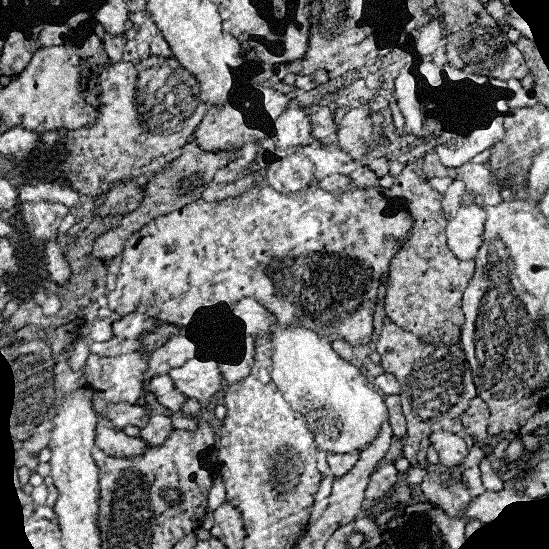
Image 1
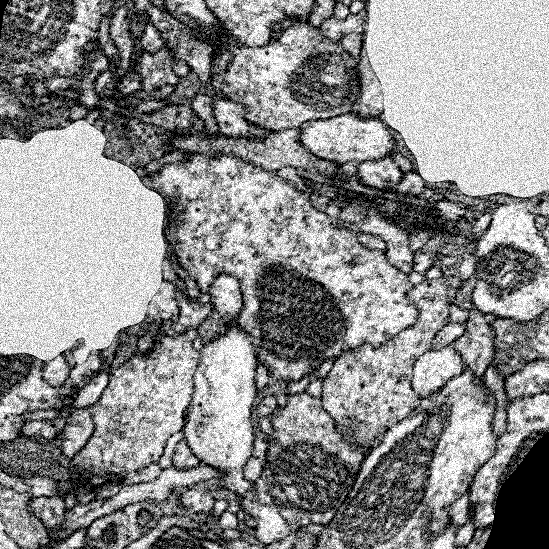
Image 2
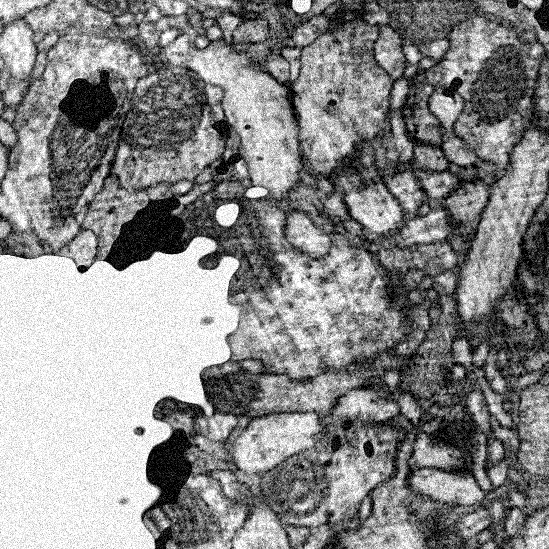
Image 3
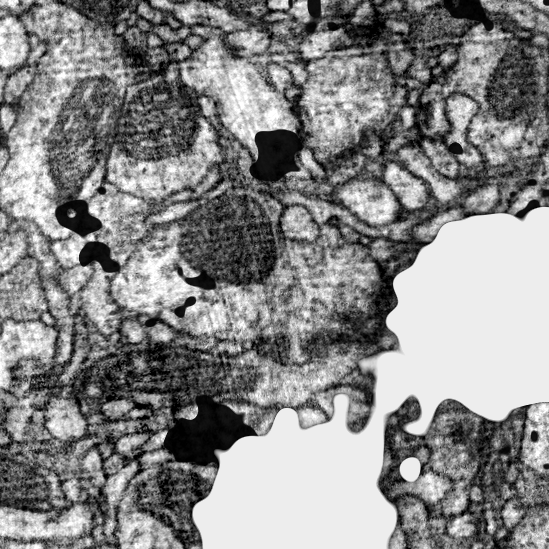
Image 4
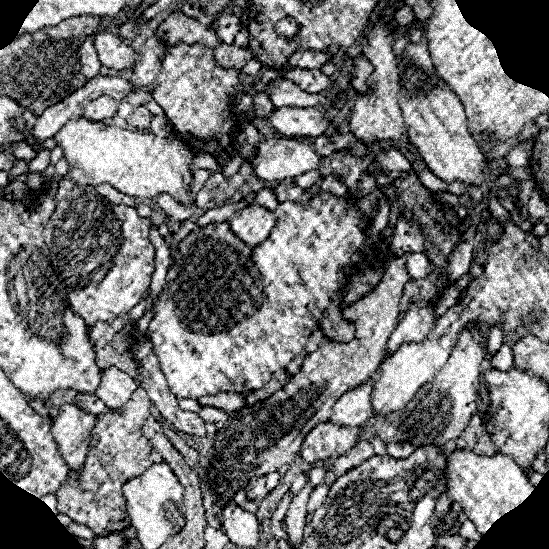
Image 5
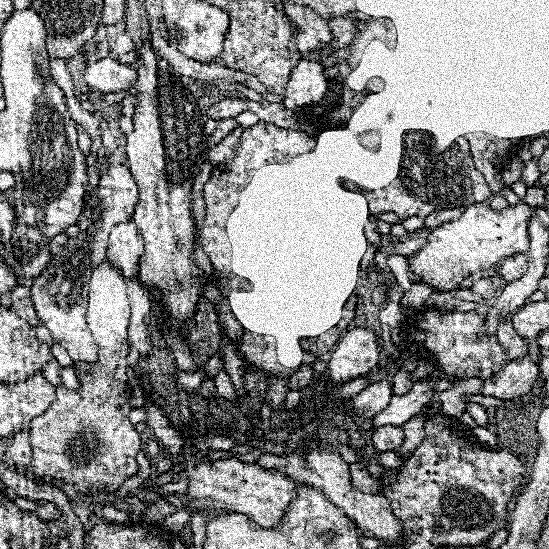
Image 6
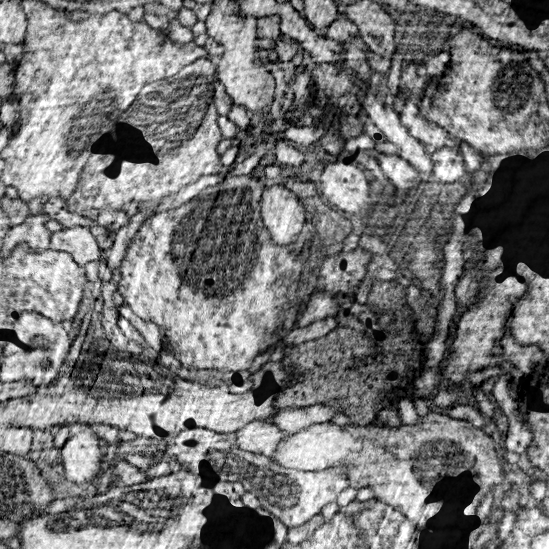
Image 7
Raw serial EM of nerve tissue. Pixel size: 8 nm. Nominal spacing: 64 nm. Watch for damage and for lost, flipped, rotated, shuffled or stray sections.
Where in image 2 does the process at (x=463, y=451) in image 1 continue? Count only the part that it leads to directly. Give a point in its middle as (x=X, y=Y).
(x=216, y=423)

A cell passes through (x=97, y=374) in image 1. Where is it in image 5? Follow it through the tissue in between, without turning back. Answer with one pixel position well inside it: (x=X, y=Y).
(x=362, y=72)

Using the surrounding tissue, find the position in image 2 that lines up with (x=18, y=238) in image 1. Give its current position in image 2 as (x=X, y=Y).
(x=115, y=67)

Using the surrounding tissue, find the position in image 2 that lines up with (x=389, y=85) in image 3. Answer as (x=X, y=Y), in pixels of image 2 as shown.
(x=93, y=405)

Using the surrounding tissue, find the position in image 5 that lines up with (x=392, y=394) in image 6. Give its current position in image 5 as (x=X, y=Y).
(x=277, y=107)

